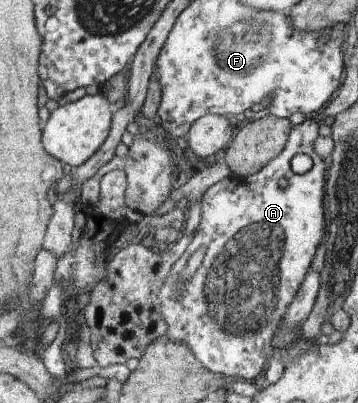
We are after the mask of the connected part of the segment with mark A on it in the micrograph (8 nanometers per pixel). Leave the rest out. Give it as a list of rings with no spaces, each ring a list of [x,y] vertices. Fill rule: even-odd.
[[[306,117],[300,125],[294,126],[282,154],[259,173],[248,178],[231,174],[208,188],[202,196],[203,219],[189,246],[189,255],[205,248],[203,265],[196,271],[188,291],[184,291],[184,299],[180,299],[178,305],[174,305],[164,293],[160,299],[164,307],[163,314],[169,323],[168,337],[190,347],[198,361],[213,373],[253,381],[267,369],[269,359],[264,357],[264,345],[274,341],[290,303],[299,293],[301,285],[305,284],[318,247],[326,242],[328,232],[324,201],[328,173],[324,159],[314,151],[314,141],[320,135],[318,129],[320,125],[317,118]],[[298,154],[306,154],[313,161],[311,170],[303,175],[296,175],[292,171],[292,159]],[[280,179],[287,180],[289,184],[280,187]]]

